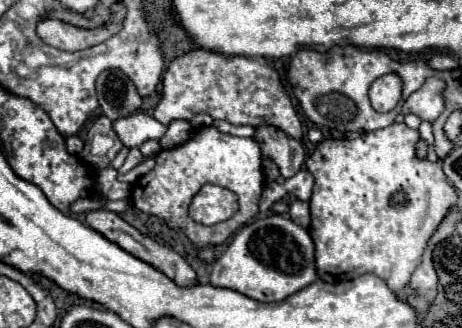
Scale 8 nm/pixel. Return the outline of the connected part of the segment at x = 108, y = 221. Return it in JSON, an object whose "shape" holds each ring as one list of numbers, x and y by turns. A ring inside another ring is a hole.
{"shape":[[108,209,88,211,88,213,86,213,86,223,88,223,94,231,102,233,106,239,114,241,116,245,120,245,122,249,126,249,128,253,132,253,134,257,138,257,138,259,142,259,142,261,146,261,146,263,150,263,150,265,156,265,156,269,160,269,164,275,168,275,168,277,170,277,172,281,176,281,178,285,194,285,194,283,198,281,194,269,184,261,182,255,178,255,176,251,172,251,172,249,168,249,168,247,164,247,164,245,158,245,152,237,140,233,140,231,134,229,130,223,126,223,118,213,108,211]]}

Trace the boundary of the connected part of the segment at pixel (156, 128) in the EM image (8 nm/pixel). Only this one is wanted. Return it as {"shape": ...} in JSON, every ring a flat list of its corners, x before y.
{"shape":[[144,111,132,113,130,117,116,119,112,127,118,139,126,147,140,147,144,141,160,139,166,133,166,127,160,125,160,121,156,121,152,115,146,115]]}

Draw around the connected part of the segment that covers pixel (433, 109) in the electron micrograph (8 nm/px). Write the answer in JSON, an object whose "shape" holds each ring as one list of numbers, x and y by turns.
{"shape":[[430,77,422,89,418,89,416,93,412,93,406,103,404,103,404,115,408,113,414,113,418,115,420,119,426,119,426,121,434,121,440,111,442,111,442,85,438,83,436,77]]}

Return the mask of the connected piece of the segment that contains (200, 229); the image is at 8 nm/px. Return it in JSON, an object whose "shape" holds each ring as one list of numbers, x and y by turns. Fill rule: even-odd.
{"shape":[[198,127,192,131,186,143,174,149,164,149,156,155,156,167,132,185,130,201,142,213,156,215,170,229,184,233,192,245,210,247,224,243,254,215,258,215,258,201,262,189,264,189,262,155,256,141,220,133,216,127],[208,183,234,191,240,203,240,209,232,219,210,227,197,224,188,215,188,205,192,201,192,195,196,195]]}

